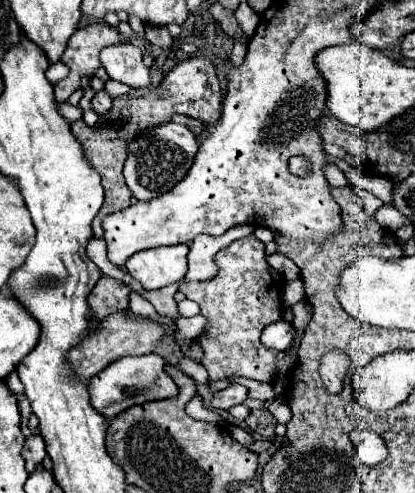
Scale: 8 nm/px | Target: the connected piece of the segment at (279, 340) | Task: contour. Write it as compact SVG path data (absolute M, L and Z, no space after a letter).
M278 320L264 328L262 344L264 346L290 346L294 338L294 328L286 320Z

